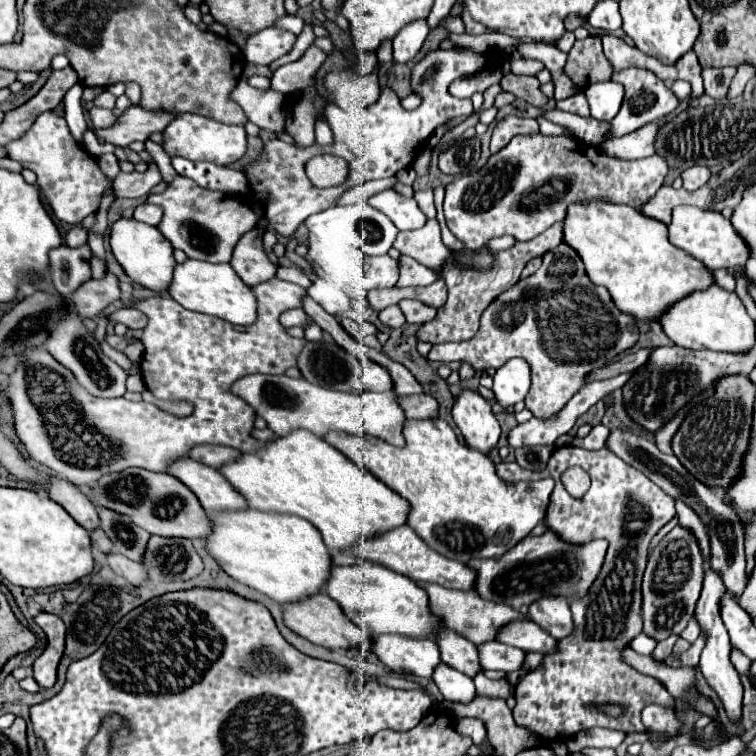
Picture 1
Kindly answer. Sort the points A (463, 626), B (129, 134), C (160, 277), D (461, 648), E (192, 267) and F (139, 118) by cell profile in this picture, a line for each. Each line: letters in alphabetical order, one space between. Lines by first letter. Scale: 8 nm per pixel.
A
B F
C
D
E

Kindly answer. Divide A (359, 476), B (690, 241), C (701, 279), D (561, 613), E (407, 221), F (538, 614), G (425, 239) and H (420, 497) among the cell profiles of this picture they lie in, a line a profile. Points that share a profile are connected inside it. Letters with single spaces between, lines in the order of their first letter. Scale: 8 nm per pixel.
A
B
C
D F
E
G
H

